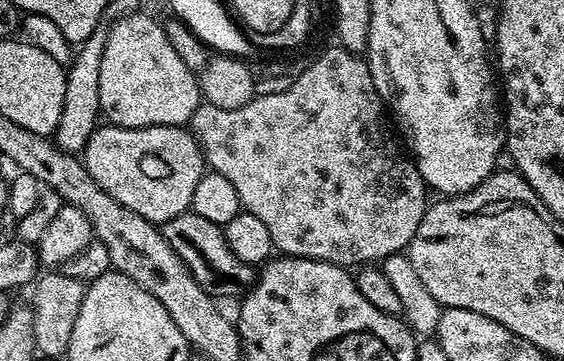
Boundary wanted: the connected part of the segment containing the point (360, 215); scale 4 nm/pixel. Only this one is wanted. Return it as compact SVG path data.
M323 53L313 59L301 74L292 77L286 91L254 96L252 101L238 110L220 110L207 103L200 104L192 116L190 132L199 140L200 149L204 152L205 162L210 166L211 172L226 175L226 179L230 179L234 191L238 191L243 212L255 215L264 224L266 231L270 231L273 246L286 257L305 257L345 267L364 267L369 263L383 262L384 258L407 250L408 244L414 239L414 231L418 231L418 223L422 223L422 215L430 204L429 190L422 175L416 170L415 160L407 156L396 157L401 146L392 149L392 145L388 145L388 137L384 137L384 133L376 129L376 121L372 121L372 117L328 117L328 57Z

